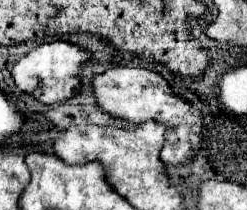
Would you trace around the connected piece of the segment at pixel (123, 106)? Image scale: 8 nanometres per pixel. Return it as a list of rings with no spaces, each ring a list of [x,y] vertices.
[[[113,67],[105,73],[93,75],[93,95],[97,105],[111,117],[137,123],[143,119],[153,119],[167,127],[165,143],[161,149],[161,161],[169,165],[189,163],[191,157],[199,151],[199,131],[201,131],[201,113],[195,105],[177,97],[169,83],[155,71],[135,69],[135,67]]]

